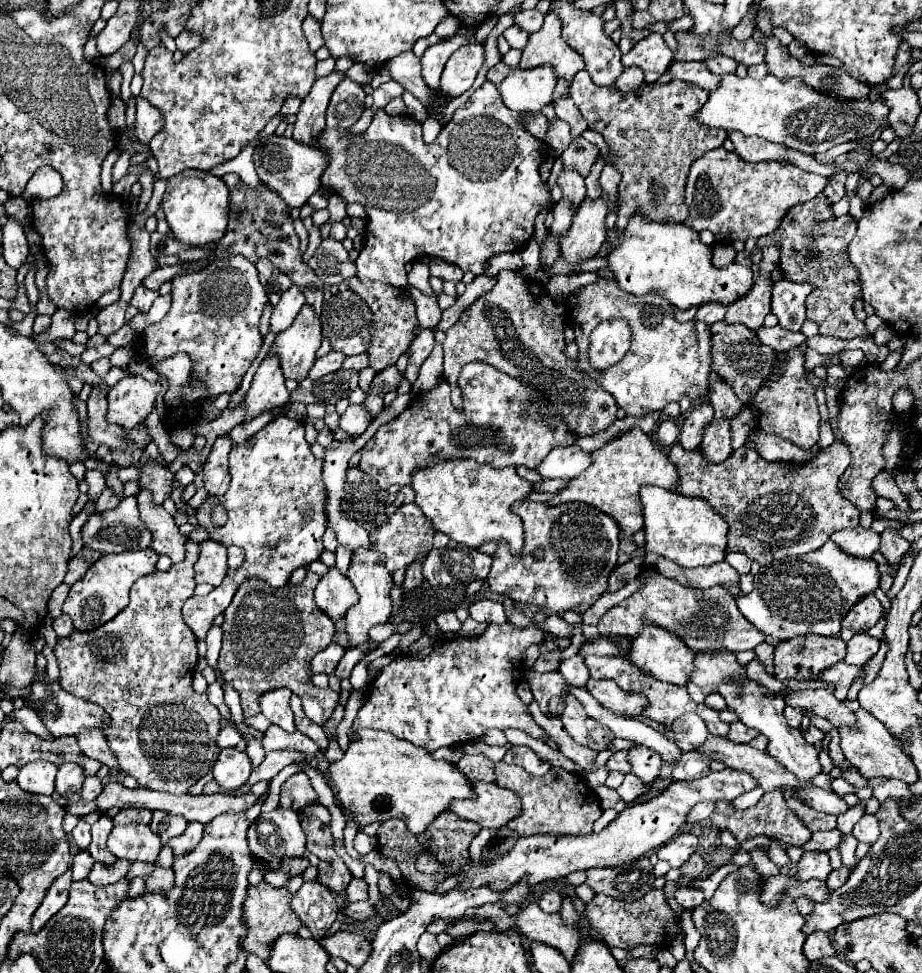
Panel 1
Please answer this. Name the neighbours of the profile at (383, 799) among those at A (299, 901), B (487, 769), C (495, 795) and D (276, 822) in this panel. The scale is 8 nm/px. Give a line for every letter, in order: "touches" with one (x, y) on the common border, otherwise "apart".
A: apart
B: touches (463, 773)
C: touches (465, 798)
D: apart

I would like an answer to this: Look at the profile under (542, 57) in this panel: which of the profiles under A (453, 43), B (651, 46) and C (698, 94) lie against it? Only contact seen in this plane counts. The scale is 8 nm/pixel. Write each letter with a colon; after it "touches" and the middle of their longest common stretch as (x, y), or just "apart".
A: apart
B: apart
C: touches (574, 76)

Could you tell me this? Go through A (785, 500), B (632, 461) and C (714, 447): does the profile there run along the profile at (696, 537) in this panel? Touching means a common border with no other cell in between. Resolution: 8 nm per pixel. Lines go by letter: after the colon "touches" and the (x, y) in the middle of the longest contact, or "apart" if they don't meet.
A: touches (713, 510)
B: touches (640, 498)
C: apart

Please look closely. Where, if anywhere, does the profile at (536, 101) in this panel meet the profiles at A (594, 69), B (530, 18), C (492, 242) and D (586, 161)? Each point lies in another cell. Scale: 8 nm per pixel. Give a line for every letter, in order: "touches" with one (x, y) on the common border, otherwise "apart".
A: apart
B: apart
C: touches (503, 101)
D: apart

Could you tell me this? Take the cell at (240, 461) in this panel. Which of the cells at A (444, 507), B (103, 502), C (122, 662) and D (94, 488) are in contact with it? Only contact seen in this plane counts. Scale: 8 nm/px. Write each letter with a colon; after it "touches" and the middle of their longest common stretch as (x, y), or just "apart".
A: apart
B: apart
C: touches (185, 621)
D: apart

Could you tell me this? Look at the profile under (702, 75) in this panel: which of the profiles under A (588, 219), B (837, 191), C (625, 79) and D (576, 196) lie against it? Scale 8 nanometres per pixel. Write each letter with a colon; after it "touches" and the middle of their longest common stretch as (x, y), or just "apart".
A: apart
B: apart
C: apart
D: apart

